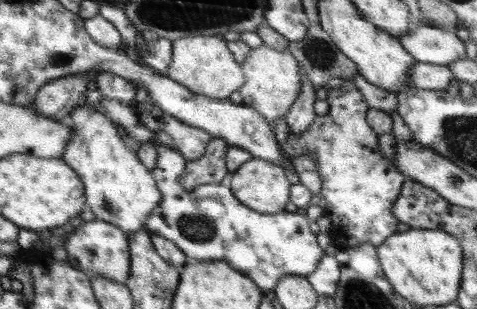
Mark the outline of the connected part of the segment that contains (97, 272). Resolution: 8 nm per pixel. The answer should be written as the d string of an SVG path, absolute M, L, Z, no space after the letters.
M95 219L79 225L75 231L64 237L67 262L81 269L91 278L110 278L126 284L130 278L130 249L128 233L110 221Z

